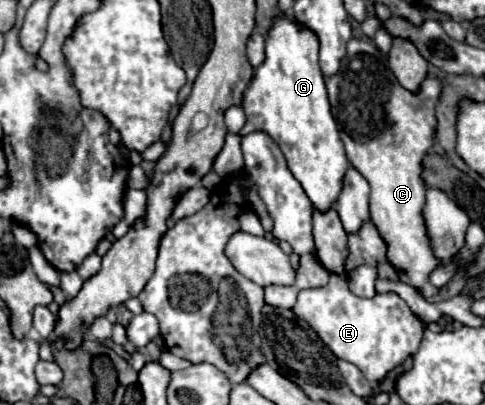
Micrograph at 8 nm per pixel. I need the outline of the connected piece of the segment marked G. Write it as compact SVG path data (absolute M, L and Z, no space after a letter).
M276 18L274 26L268 32L268 40L266 40L266 60L254 70L254 78L242 98L242 108L244 108L248 120L246 120L244 128L238 132L238 136L246 136L256 130L266 132L280 146L290 172L300 182L300 186L304 188L304 192L310 198L310 202L314 204L314 208L320 212L334 208L334 204L342 192L344 174L346 174L350 162L346 160L346 152L342 148L338 126L330 112L324 76L318 66L318 40L310 30L302 28L296 20Z

